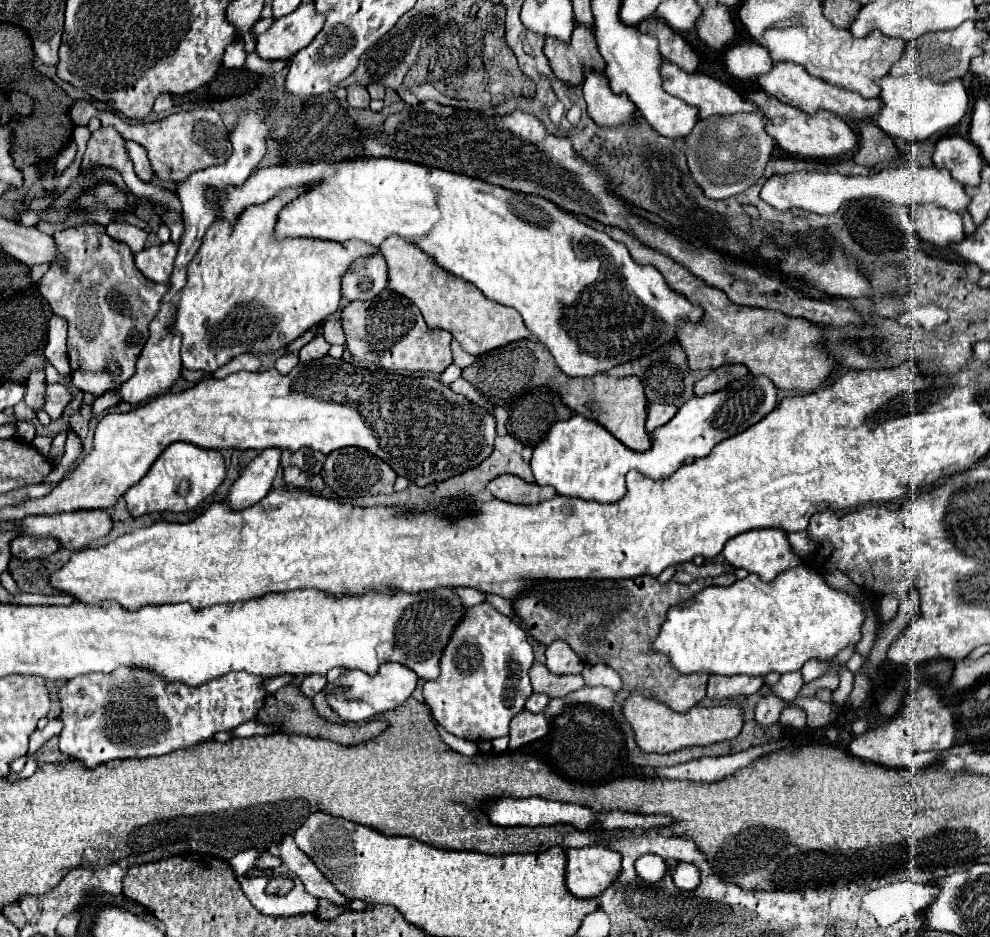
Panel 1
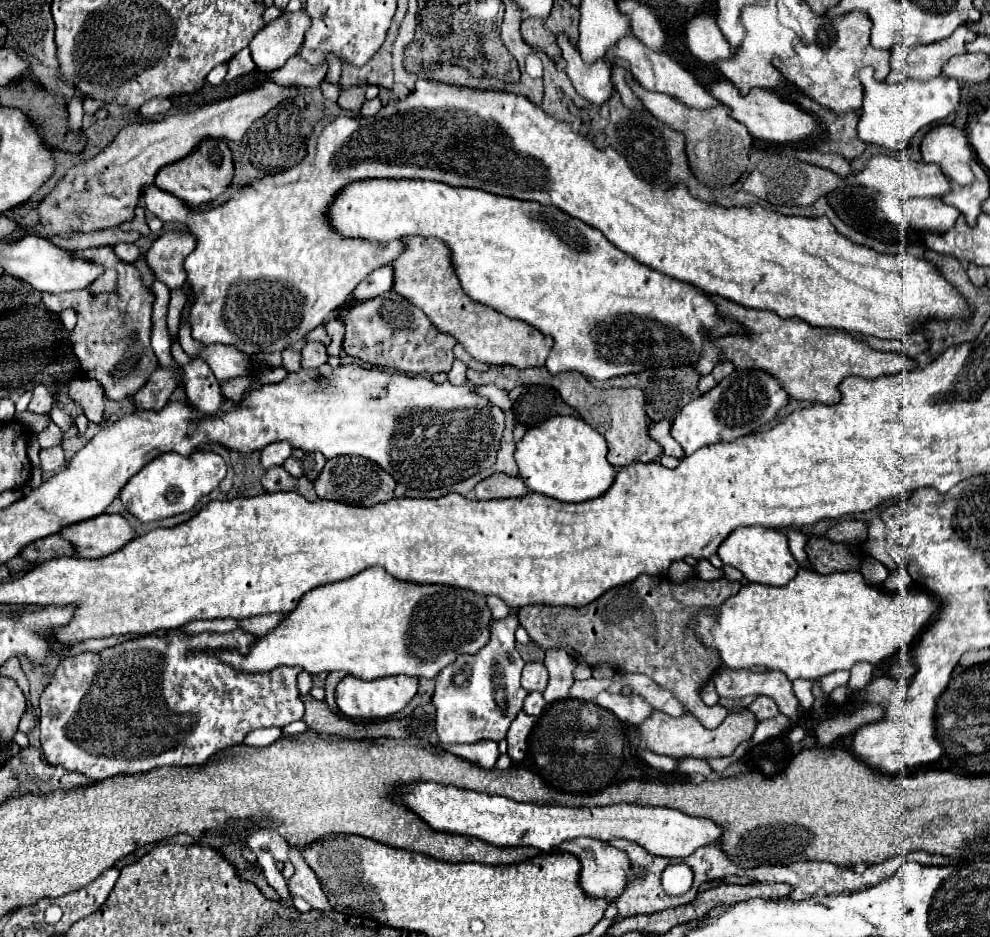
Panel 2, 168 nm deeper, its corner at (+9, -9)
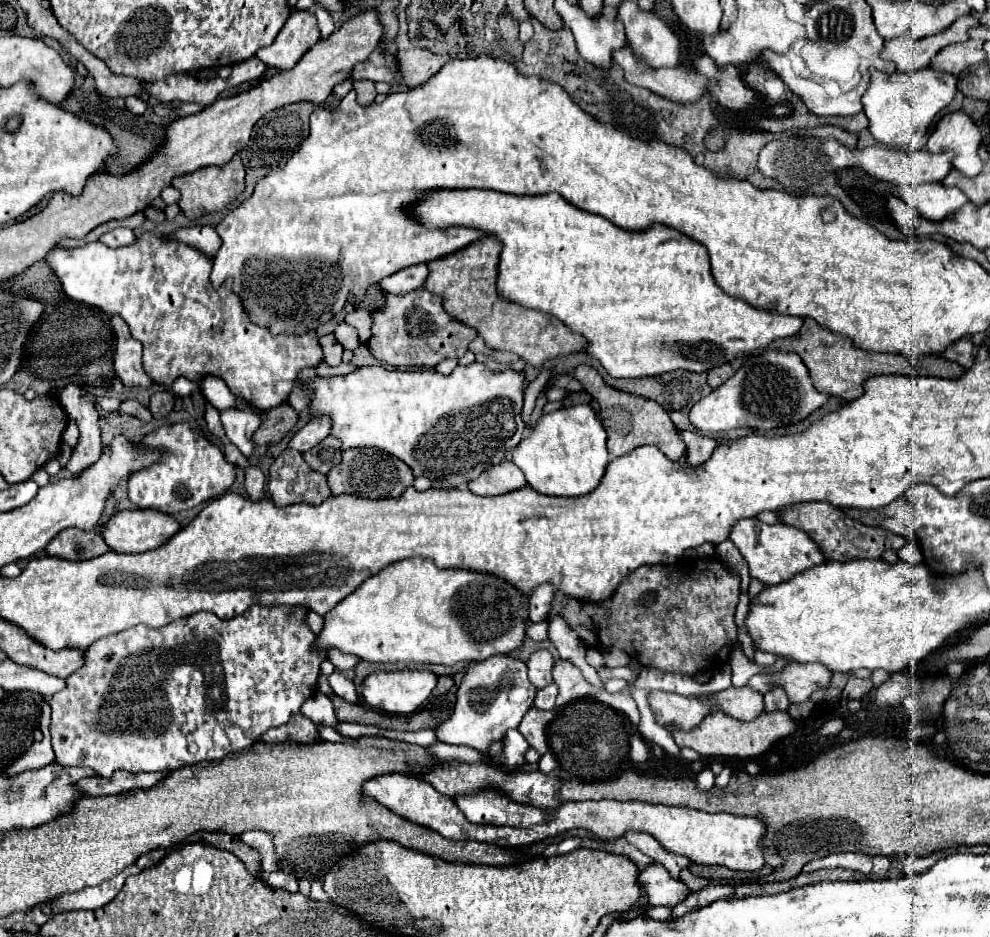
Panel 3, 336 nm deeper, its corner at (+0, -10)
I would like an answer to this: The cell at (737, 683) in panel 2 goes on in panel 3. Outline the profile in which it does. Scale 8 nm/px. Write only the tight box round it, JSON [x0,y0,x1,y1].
[749,664,831,704]

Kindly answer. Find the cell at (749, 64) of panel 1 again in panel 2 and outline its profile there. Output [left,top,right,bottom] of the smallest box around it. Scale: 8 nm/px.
[686,13,732,65]

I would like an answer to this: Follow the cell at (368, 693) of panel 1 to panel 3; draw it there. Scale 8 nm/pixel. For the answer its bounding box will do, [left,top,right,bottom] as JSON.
[361,670,437,714]

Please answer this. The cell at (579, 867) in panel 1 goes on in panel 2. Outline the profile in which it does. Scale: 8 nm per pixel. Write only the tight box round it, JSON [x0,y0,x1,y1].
[560,837,630,901]

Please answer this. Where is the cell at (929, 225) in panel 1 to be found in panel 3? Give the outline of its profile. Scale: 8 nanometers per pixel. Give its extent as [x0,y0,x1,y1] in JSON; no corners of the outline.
[903,182,969,220]

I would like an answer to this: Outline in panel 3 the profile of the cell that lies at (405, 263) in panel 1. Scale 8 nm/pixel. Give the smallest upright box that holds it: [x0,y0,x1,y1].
[425,236,585,366]

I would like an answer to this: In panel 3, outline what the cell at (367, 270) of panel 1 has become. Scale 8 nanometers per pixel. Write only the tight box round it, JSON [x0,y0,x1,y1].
[381,264,429,294]

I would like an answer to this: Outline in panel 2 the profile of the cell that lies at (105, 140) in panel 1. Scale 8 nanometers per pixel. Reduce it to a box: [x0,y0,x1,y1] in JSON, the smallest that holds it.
[42,247,158,401]

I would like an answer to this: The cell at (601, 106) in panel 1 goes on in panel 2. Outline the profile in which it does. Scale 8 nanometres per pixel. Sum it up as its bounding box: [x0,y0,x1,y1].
[558,35,612,105]

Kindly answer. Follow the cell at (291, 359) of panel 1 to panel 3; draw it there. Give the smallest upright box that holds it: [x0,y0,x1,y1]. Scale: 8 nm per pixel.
[45,232,319,412]

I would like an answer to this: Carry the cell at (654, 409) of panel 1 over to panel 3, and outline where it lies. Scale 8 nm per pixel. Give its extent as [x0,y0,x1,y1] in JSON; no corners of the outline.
[681,432,717,466]

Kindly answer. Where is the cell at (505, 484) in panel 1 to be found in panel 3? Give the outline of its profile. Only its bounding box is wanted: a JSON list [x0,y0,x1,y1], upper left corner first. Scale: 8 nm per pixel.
[467,460,527,496]

